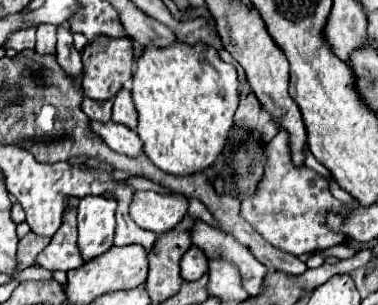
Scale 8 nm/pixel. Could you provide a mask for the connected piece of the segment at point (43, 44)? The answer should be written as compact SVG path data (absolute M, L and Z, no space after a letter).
M38 25L36 27L36 49L38 53L54 53L56 51L56 27L54 25Z

